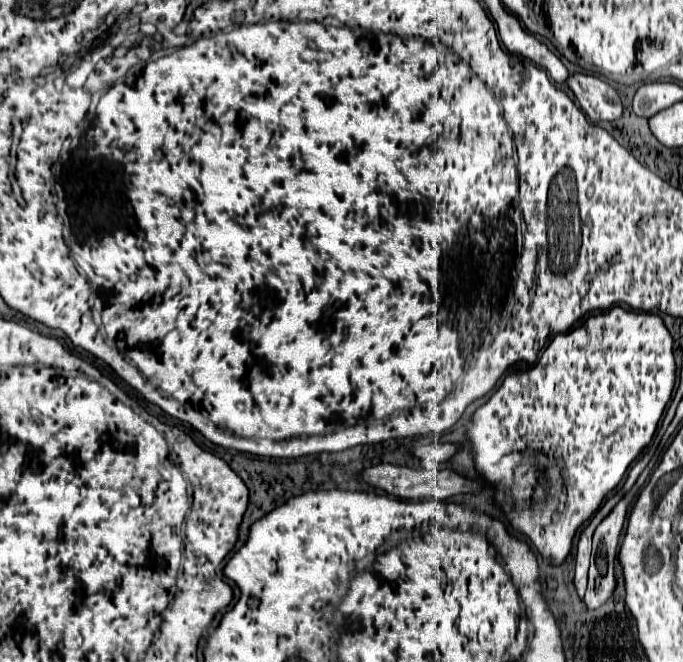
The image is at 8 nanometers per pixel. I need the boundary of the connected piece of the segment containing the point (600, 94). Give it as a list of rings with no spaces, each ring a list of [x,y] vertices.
[[[574,74],[568,78],[568,86],[592,122],[614,122],[622,118],[624,106],[618,92],[608,82],[596,76]]]

